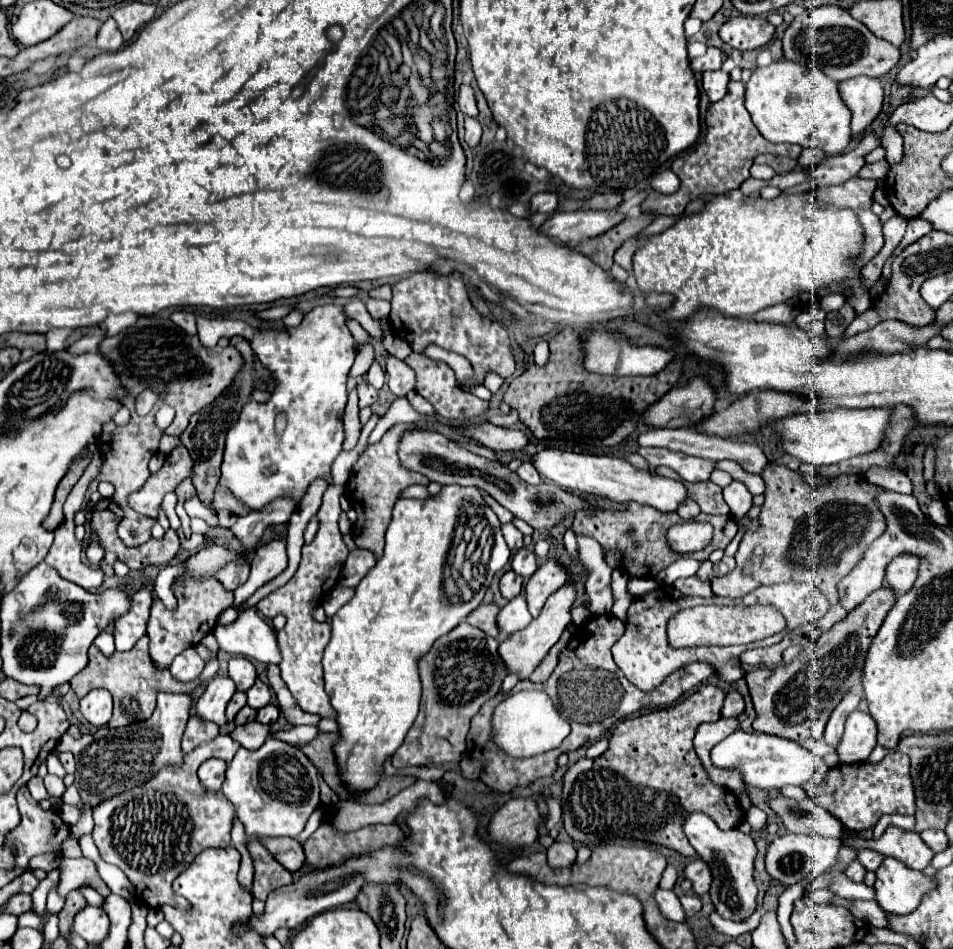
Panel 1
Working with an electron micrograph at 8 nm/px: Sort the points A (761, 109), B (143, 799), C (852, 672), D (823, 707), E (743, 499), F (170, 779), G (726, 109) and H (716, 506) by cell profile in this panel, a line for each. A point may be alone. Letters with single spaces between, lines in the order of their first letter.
A
B F
C D
E
G
H

